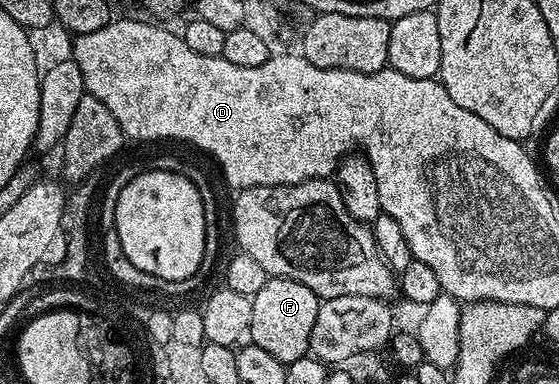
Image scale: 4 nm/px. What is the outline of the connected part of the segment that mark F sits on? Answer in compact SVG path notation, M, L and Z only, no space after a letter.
M267 278L264 289L252 297L252 325L248 336L249 342L260 349L272 353L276 361L288 364L304 357L310 350L309 338L312 337L316 323L319 297L300 281Z

